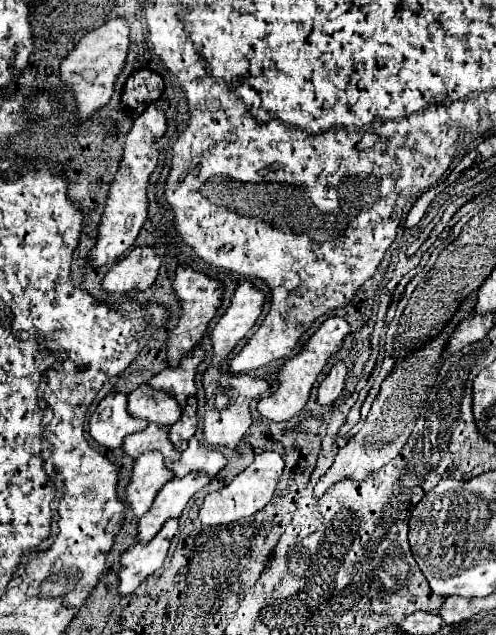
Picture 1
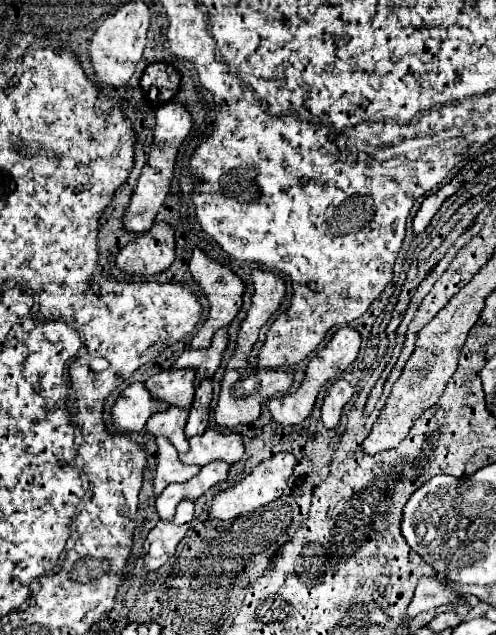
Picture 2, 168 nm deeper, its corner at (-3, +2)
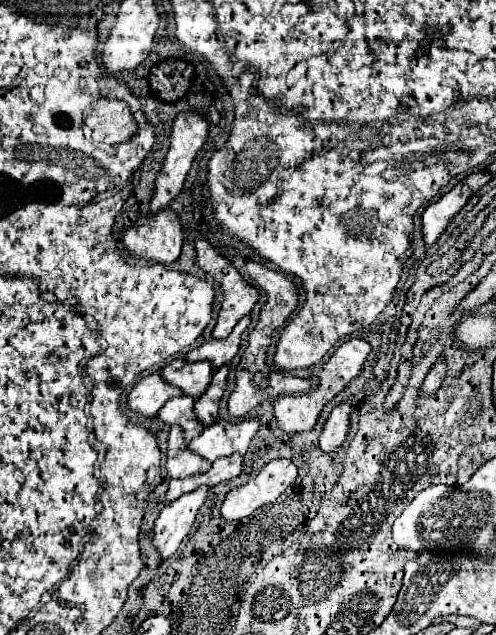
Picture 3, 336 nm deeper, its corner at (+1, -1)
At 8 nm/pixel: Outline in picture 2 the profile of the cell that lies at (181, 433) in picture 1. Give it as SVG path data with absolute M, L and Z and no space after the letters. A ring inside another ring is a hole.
M204 379L200 383L200 387L196 389L196 397L194 403L190 407L190 417L186 423L186 437L194 437L206 431L208 427L208 415L210 415L210 403L212 403L212 379Z

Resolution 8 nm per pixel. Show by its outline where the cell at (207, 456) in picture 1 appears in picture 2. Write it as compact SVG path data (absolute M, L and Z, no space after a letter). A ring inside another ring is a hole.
M210 427L204 435L196 435L190 439L190 449L180 455L180 459L188 465L208 465L214 459L236 463L242 459L242 455L244 443L240 433L222 433Z

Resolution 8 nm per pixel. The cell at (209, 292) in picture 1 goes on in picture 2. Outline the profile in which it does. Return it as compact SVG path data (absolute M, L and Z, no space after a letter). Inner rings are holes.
M196 249L194 255L192 255L192 259L190 259L190 271L192 271L192 277L202 287L202 291L208 295L208 301L210 301L210 317L208 317L208 321L202 325L202 329L196 333L196 337L190 343L190 347L194 347L194 349L204 349L204 347L208 347L212 343L214 333L220 327L230 325L232 319L238 315L238 311L242 307L242 295L244 295L246 285L242 283L242 279L232 269L224 267L222 263L216 263L214 259L210 259L200 249Z

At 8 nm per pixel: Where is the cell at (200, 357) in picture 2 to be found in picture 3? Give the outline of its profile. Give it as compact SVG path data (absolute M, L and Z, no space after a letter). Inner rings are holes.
M244 316L232 330L232 334L228 338L222 340L208 340L206 344L198 346L196 350L190 350L186 354L188 362L200 362L200 360L208 360L212 364L212 368L220 368L220 364L228 364L234 354L240 348L240 336L246 330L246 326L250 324L250 318Z

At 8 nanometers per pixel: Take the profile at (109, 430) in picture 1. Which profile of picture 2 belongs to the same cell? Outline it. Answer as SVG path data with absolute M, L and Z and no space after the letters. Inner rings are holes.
M132 383L116 399L112 419L120 431L138 433L154 413L164 409L168 409L168 403L154 399L144 383Z

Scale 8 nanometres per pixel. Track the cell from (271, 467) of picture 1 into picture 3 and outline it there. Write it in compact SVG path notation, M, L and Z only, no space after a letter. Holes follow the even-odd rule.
M286 458L270 460L256 478L252 478L250 482L238 488L232 488L226 494L220 514L222 516L250 516L260 506L274 502L294 482L296 472L298 468Z

